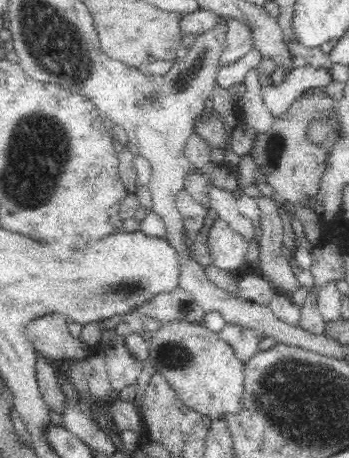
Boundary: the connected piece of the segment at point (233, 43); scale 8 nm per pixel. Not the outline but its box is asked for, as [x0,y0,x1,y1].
[220,19,253,67]

